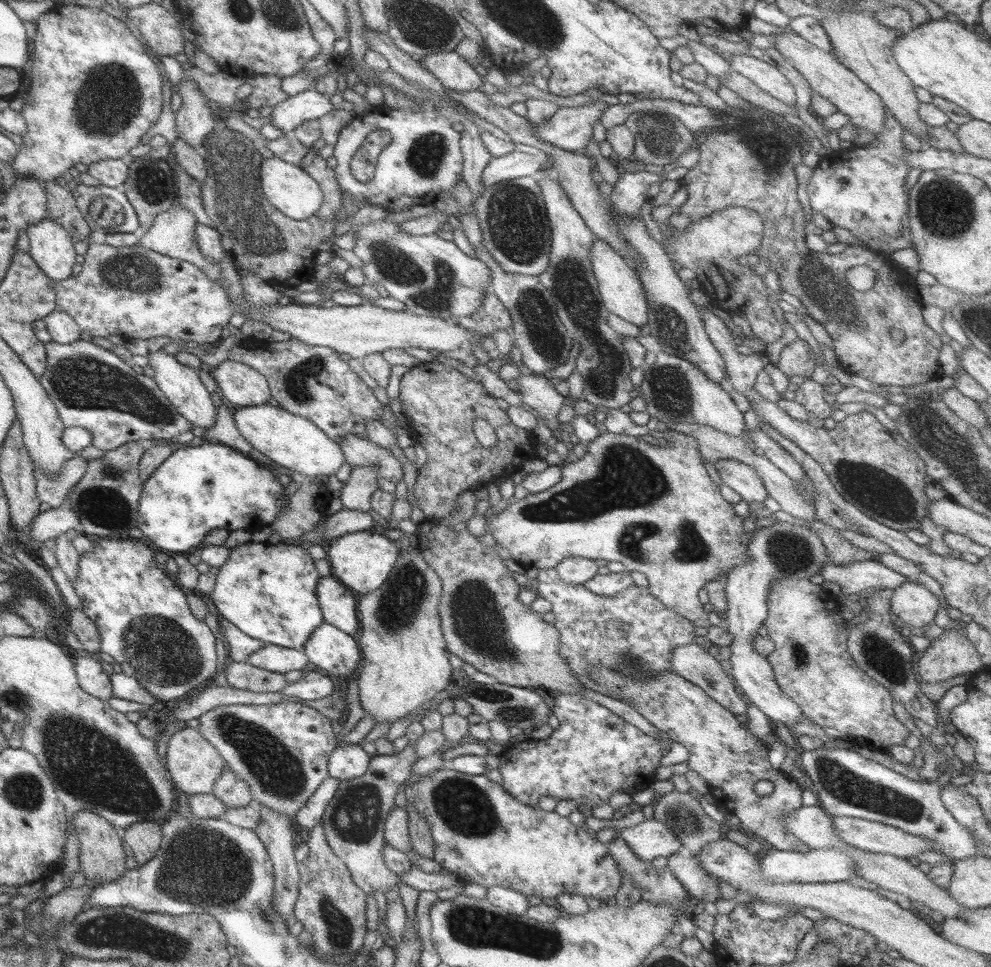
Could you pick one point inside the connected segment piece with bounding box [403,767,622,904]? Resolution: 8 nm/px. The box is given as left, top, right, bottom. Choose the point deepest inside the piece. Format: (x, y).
(481, 833)

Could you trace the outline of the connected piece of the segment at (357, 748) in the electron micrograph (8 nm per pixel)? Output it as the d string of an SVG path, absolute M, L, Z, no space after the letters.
M341 744L329 756L329 776L340 781L358 778L366 772L370 759L360 744Z

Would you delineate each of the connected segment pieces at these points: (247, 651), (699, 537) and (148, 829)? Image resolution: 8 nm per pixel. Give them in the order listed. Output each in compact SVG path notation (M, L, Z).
M219 617L218 623L224 639L226 638L226 642L228 642L227 650L230 661L246 662L248 656L254 654L256 650L264 649L266 644L263 641L243 634L225 619Z
M666 429L664 432L666 432L666 440L670 442L670 446L668 447L652 445L648 442L638 440L637 437L626 436L626 434L610 434L610 432L605 432L598 435L596 440L587 444L588 452L586 452L583 458L571 458L561 464L562 477L560 477L558 483L542 492L528 495L523 499L514 499L504 509L494 513L494 515L488 516L488 519L486 519L486 532L492 534L494 540L502 548L506 549L505 551L510 552L512 560L521 566L532 567L539 571L555 568L562 560L568 558L586 558L594 561L605 560L608 563L620 562L624 565L626 572L636 571L646 576L648 583L650 583L648 587L650 589L649 594L654 596L665 608L680 613L680 616L686 618L686 620L694 624L694 626L696 625L696 627L708 629L711 624L709 623L707 613L702 608L698 593L708 582L715 581L717 575L722 575L717 581L724 580L732 568L737 568L737 566L741 566L747 562L745 553L746 549L748 549L748 541L752 539L753 532L749 532L744 528L744 524L741 522L742 518L737 516L732 504L726 502L724 497L722 497L719 486L710 479L696 439L672 429Z
M154 821L137 822L123 830L123 838L132 849L139 867L146 864L158 851L162 843L162 828Z

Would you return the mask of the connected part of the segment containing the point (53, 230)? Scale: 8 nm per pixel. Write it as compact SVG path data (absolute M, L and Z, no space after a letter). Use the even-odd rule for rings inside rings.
M44 219L38 224L28 226L25 232L28 233L30 240L29 255L50 280L56 282L72 276L72 267L76 264L77 255L74 251L75 240L63 226L55 221Z

